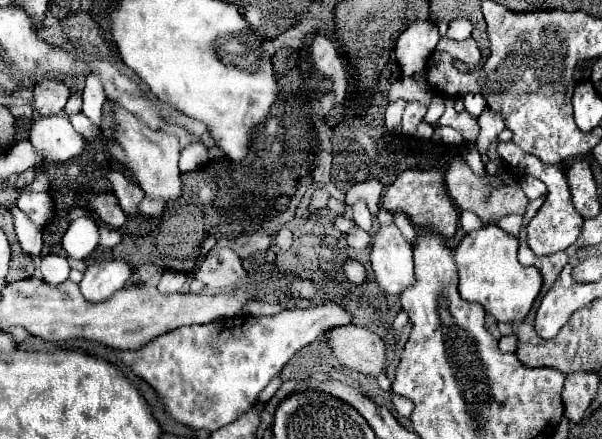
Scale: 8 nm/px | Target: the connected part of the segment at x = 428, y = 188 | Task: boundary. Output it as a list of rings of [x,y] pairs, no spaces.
[[[440,169],[430,171],[404,171],[386,191],[382,199],[382,207],[386,211],[402,211],[406,213],[414,225],[428,227],[432,231],[438,231],[442,237],[452,237],[458,227],[458,211],[450,201],[450,195],[446,193],[444,177]]]

